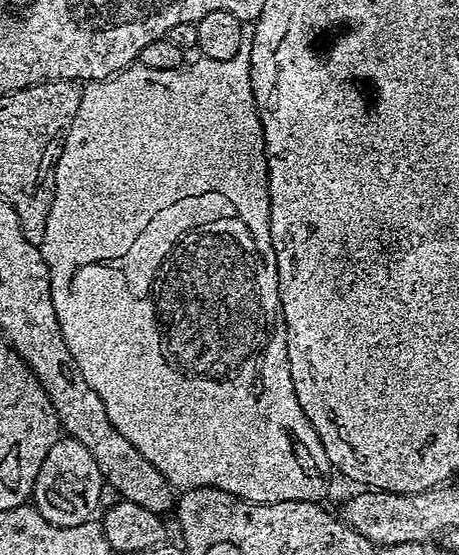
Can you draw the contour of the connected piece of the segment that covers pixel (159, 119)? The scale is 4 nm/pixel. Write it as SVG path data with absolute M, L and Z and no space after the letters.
M243 49L228 61L212 61L199 58L198 63L183 66L176 71L164 69L148 69L141 65L128 67L117 75L101 81L94 81L82 92L80 109L76 109L76 121L72 121L72 129L66 133L62 145L62 155L56 165L56 193L52 201L52 213L48 213L48 229L44 233L44 241L40 244L42 256L50 270L50 288L52 289L52 305L56 309L56 321L60 321L60 333L64 333L64 341L68 341L68 349L72 349L72 357L76 357L76 365L80 365L80 373L88 377L88 385L100 393L100 401L104 401L104 409L108 409L108 417L112 425L160 473L175 489L191 487L215 487L224 489L241 499L253 503L279 503L280 501L308 501L313 503L321 500L326 491L326 482L332 476L332 468L328 461L328 453L324 453L324 445L320 445L320 437L316 429L304 417L304 409L300 409L300 401L296 401L296 389L292 389L292 373L288 369L288 345L286 344L286 326L282 323L282 306L278 292L278 270L276 269L276 253L272 249L270 236L270 198L268 197L268 177L266 176L266 150L258 110L254 104L252 81L250 80L250 52Z

